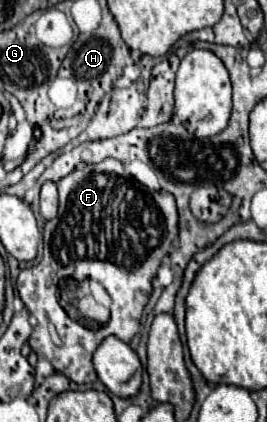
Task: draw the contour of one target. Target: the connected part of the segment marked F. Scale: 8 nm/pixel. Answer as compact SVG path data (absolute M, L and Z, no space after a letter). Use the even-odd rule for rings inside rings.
M103 159L97 165L87 165L81 169L75 169L71 175L63 177L57 183L59 189L59 213L55 219L47 221L43 227L43 261L35 267L27 267L19 273L17 279L17 291L21 295L21 301L29 309L29 313L37 319L35 331L29 339L29 345L33 351L37 351L39 357L47 359L53 369L65 377L69 377L75 383L93 383L97 381L97 373L93 369L91 357L97 345L109 337L115 335L123 343L129 343L131 337L139 331L143 309L151 295L151 281L163 261L163 253L167 255L171 249L173 239L177 237L177 211L175 211L175 199L173 195L161 191L151 193L141 183L137 183L131 175L125 173L123 163L117 159ZM59 279L99 279L103 287L107 287L107 293L111 295L111 319L99 327L89 329L81 323L75 323L63 307L59 307L59 299L55 299L55 287L59 287Z

